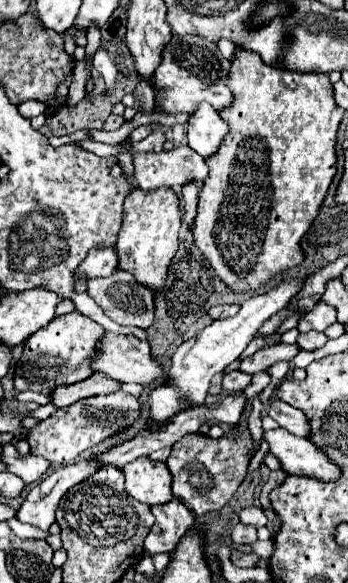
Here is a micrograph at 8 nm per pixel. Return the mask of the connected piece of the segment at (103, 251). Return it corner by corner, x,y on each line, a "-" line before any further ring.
95,247
89,251
85,261
79,265
75,281
79,275
87,275
89,279
93,277
107,277
117,269
117,251
115,247

